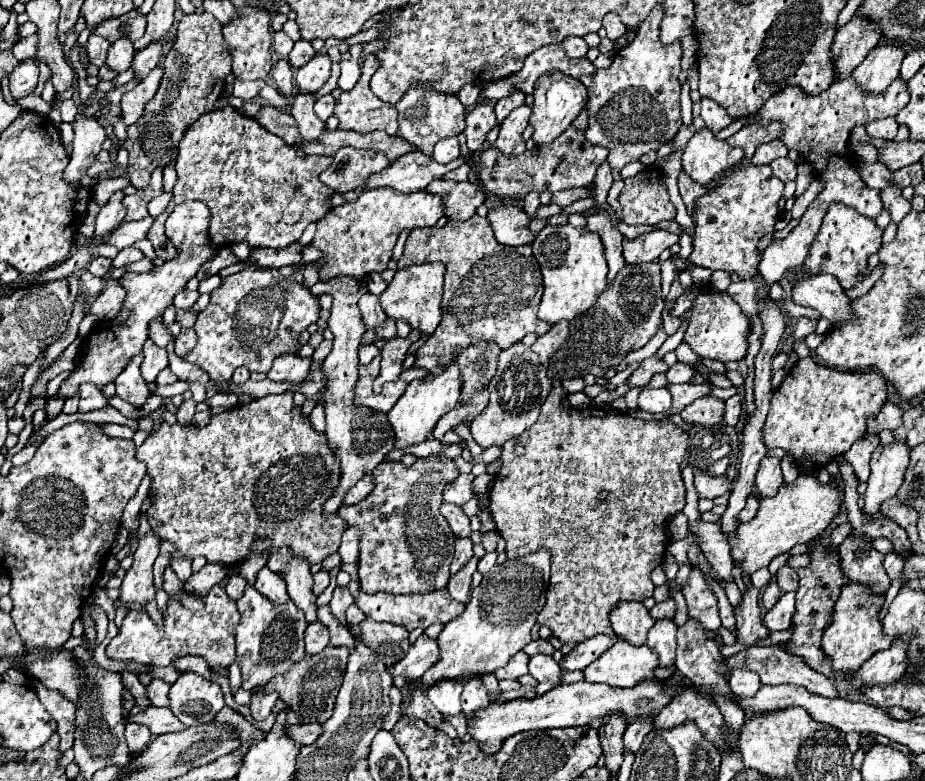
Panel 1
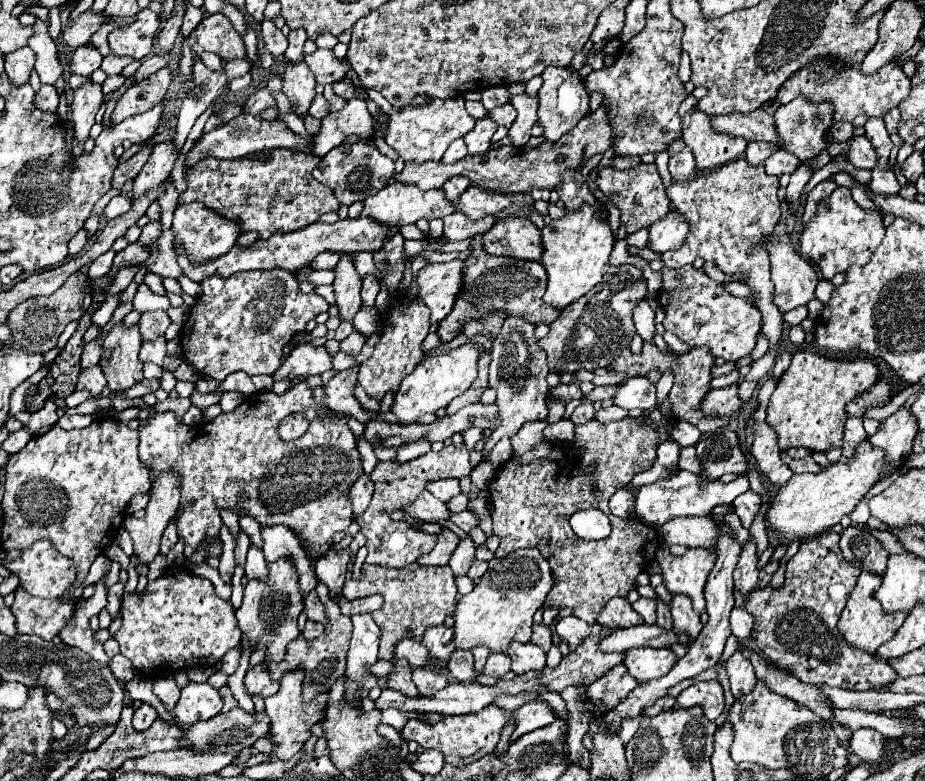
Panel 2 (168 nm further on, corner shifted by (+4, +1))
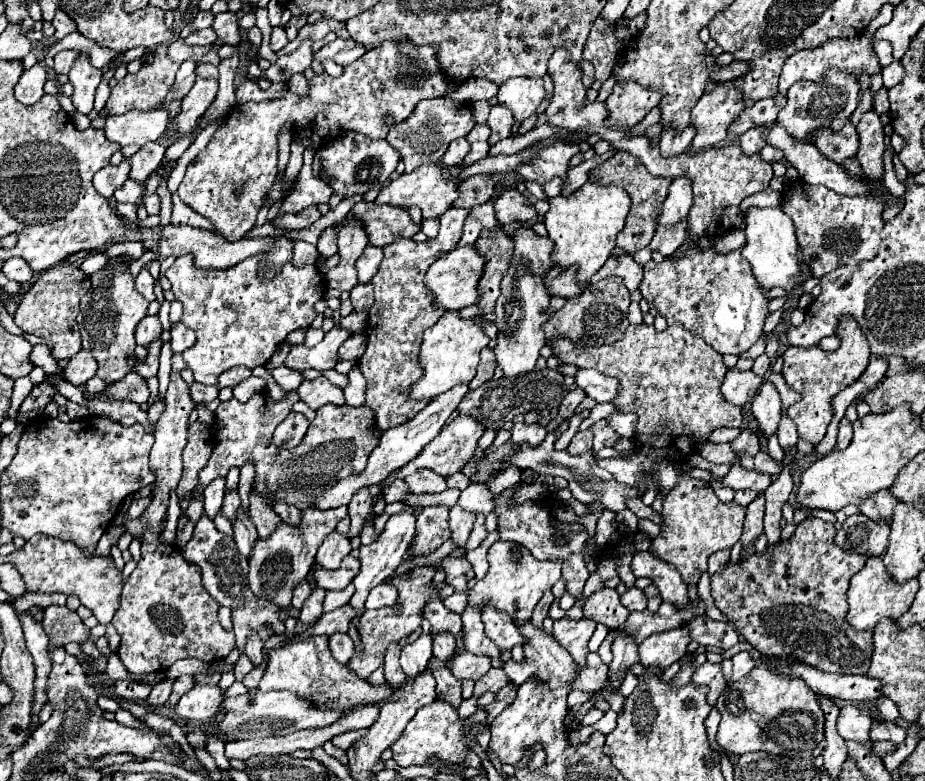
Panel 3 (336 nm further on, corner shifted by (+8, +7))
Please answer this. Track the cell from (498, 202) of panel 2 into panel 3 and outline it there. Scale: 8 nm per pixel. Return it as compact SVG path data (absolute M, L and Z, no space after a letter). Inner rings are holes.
M508 188L508 190L502 190L494 200L494 212L496 212L496 218L498 222L502 224L508 224L508 222L528 222L532 218L536 218L536 210L534 206L528 204L528 200L514 188Z

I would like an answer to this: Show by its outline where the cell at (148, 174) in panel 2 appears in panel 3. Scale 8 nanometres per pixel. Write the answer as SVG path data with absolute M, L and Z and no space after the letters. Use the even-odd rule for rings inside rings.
M198 78L194 82L192 90L182 98L180 114L172 122L174 124L174 130L172 130L172 136L170 136L172 140L178 140L182 136L190 134L198 126L198 120L202 118L202 114L212 104L216 92L218 92L218 82L216 80Z

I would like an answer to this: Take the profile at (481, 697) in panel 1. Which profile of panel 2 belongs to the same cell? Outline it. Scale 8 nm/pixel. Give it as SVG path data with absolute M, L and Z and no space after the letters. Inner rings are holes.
M460 648L454 650L450 654L446 670L450 672L450 678L456 680L456 682L470 682L470 680L474 680L476 672L474 672L472 652L470 650L460 650Z

